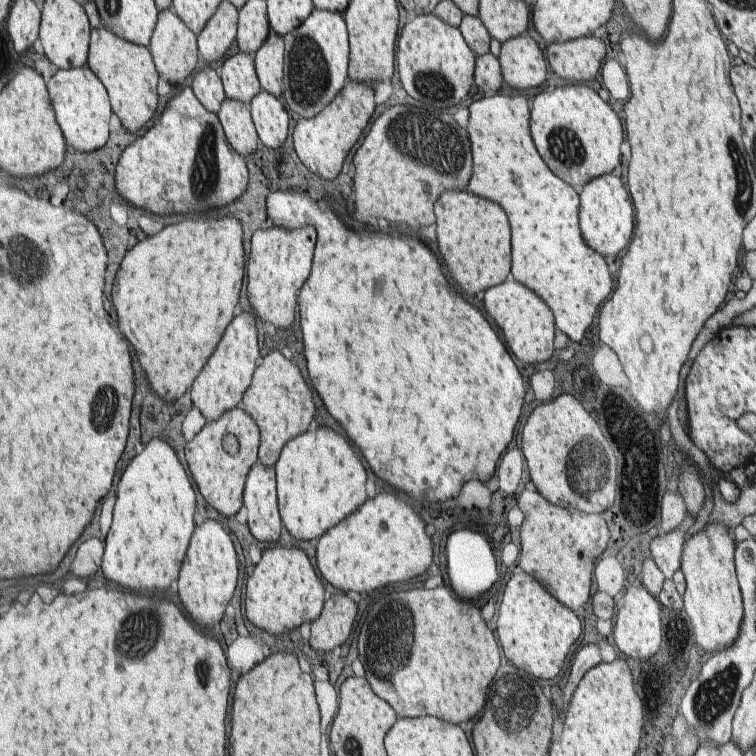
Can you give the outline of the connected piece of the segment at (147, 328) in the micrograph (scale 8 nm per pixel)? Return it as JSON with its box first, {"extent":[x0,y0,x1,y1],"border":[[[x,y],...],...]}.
{"extent":[112,215,246,404],"border":[[[190,215],[182,222],[170,224],[158,234],[142,240],[124,256],[112,286],[112,300],[118,320],[122,322],[122,334],[130,338],[130,344],[134,346],[134,352],[146,372],[150,390],[154,390],[154,394],[158,394],[164,402],[174,404],[191,390],[194,380],[213,356],[222,332],[234,320],[234,308],[244,280],[244,266],[246,256],[242,248],[242,224],[234,216],[212,218]]]}

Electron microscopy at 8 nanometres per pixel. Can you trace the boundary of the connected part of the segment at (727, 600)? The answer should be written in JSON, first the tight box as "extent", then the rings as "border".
{"extent":[680,522,743,657],"border":[[[713,522],[692,534],[683,544],[680,569],[685,576],[683,610],[688,626],[692,626],[696,645],[707,657],[718,648],[734,644],[743,620],[743,596],[735,569],[735,548],[732,530],[722,522]]]}

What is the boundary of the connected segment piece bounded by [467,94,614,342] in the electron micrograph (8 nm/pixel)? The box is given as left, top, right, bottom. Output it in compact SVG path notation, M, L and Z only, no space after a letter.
M492 94L478 96L469 106L467 130L472 143L473 174L467 191L502 207L509 215L512 226L512 276L522 286L530 288L553 310L558 330L569 340L578 342L594 322L598 306L612 294L614 280L604 256L592 250L582 238L580 225L580 195L570 183L558 178L546 164L534 146L530 136L530 106L524 96Z

